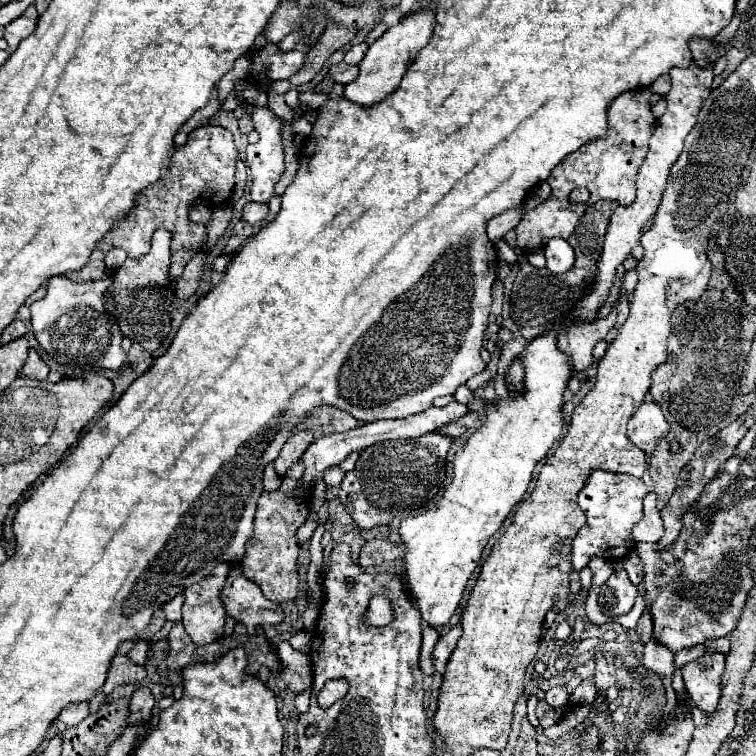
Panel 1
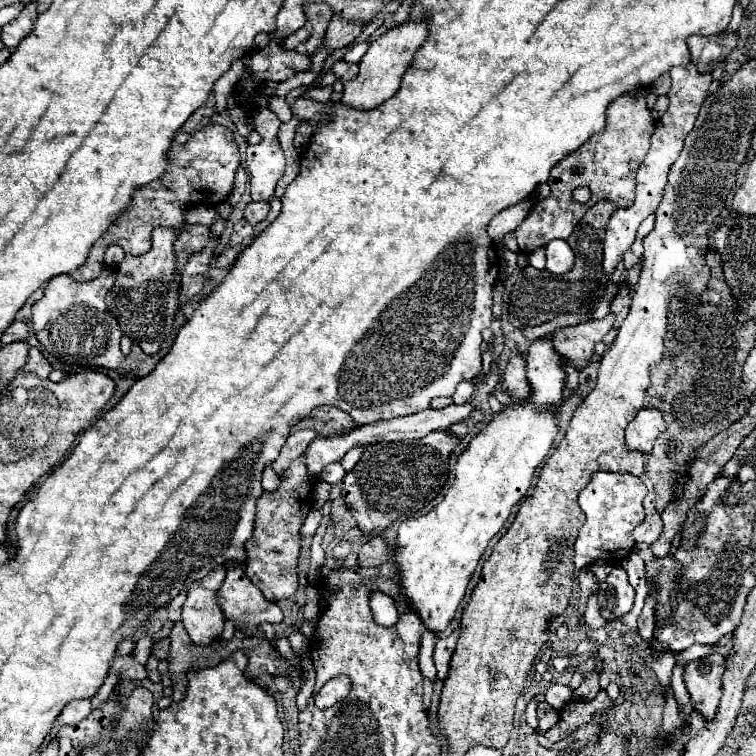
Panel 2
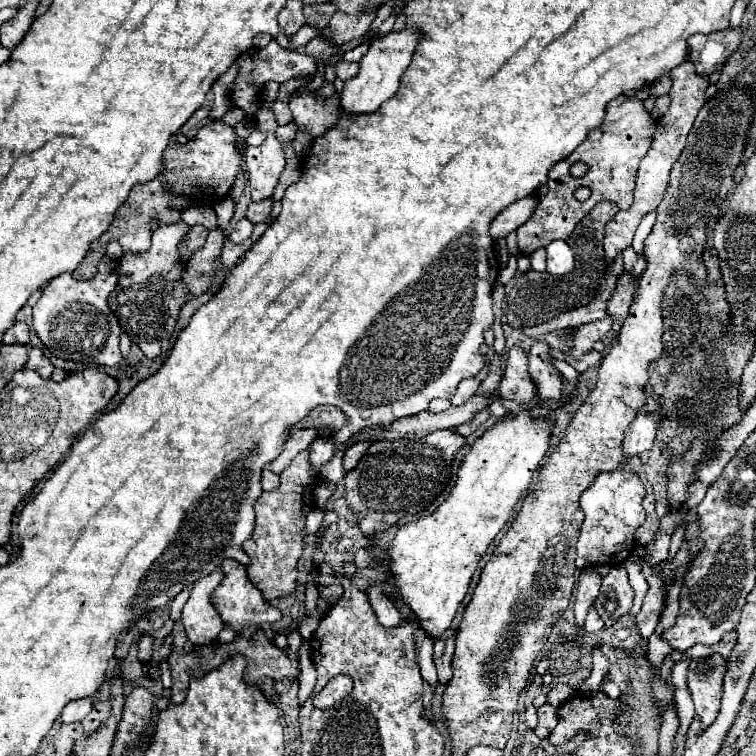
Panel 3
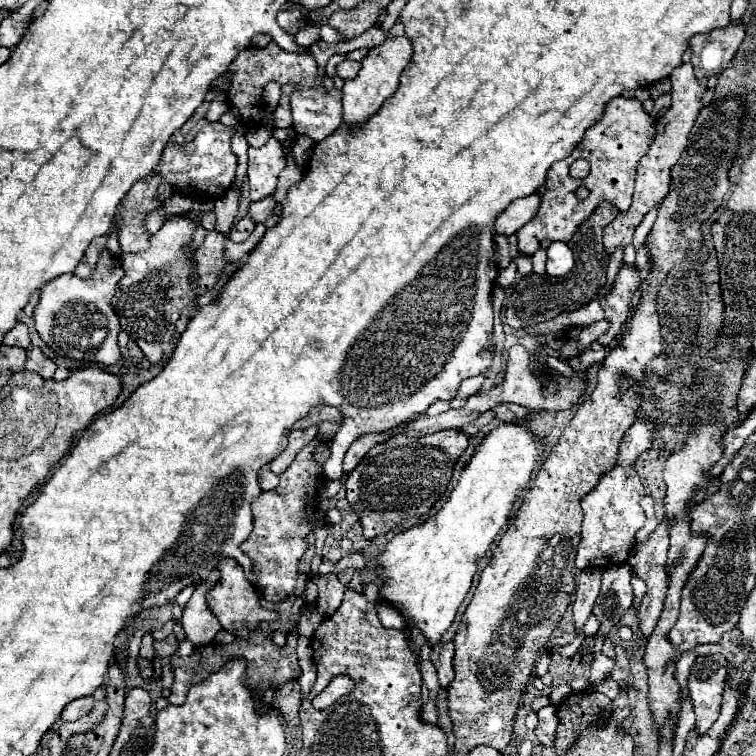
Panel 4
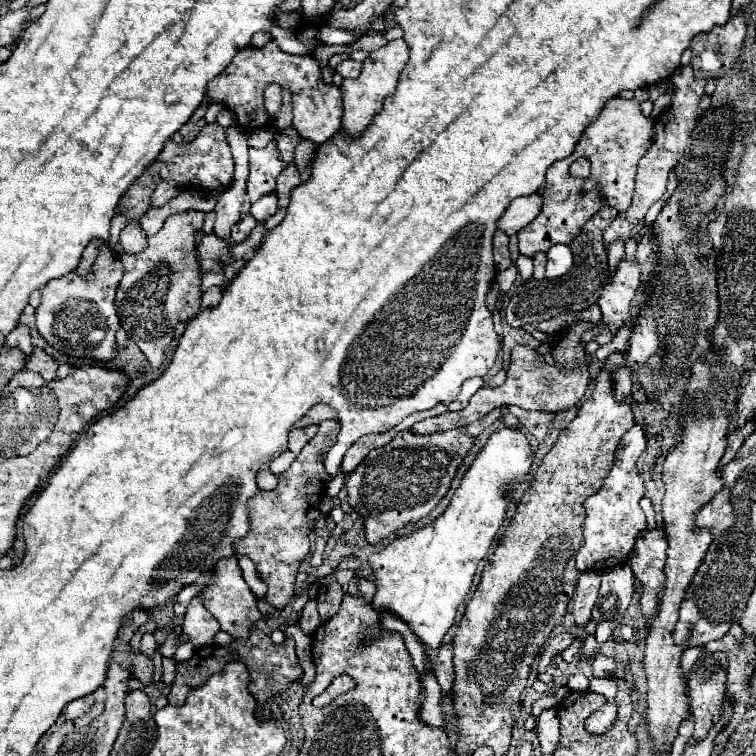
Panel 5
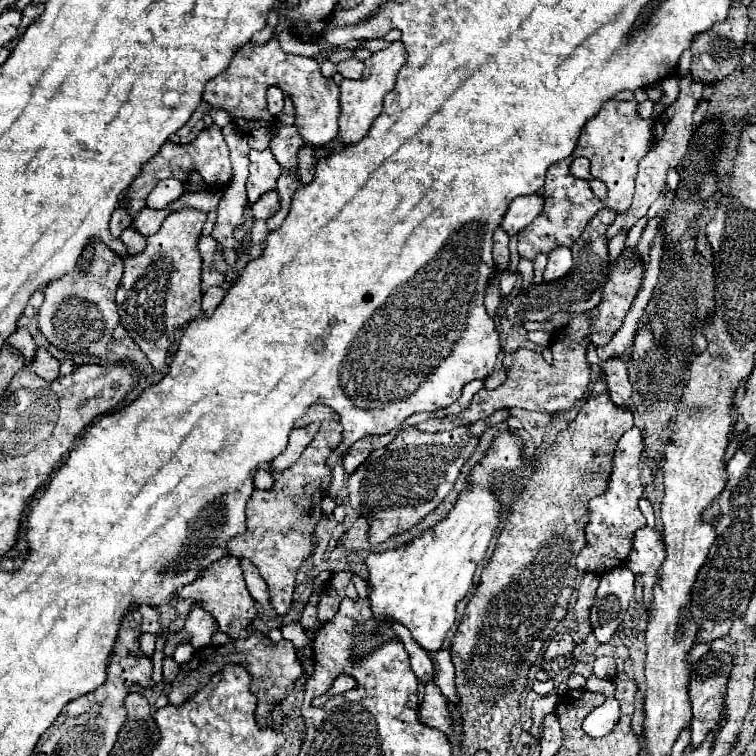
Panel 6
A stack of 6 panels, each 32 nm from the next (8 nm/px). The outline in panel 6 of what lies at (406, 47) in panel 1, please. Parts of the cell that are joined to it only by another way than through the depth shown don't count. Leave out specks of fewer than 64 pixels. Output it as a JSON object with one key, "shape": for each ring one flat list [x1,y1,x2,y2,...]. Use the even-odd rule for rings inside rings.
{"shape":[[392,42,386,50,374,52,364,64,364,76,360,80,342,80,340,84,340,118,338,118,338,136,340,144,358,144,366,134,376,116,382,112,382,100,388,92,392,92,396,84,396,76,406,60,404,44]]}

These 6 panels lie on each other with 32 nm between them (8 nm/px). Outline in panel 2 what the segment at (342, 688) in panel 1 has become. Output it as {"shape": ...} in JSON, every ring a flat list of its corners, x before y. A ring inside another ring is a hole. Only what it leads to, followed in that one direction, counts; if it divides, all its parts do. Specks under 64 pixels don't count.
{"shape":[[345,675,330,679,314,697,316,706,325,710,334,705,334,702,340,702,342,698,346,698,350,694,352,682]]}

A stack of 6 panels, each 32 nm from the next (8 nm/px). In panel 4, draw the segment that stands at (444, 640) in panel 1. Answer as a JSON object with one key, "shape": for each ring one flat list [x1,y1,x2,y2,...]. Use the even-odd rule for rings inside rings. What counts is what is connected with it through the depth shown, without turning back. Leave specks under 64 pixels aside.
{"shape":[[440,642,436,644,436,648,432,648,432,654,430,654,442,688,448,688,450,682,454,680,452,656,454,656,454,642]]}

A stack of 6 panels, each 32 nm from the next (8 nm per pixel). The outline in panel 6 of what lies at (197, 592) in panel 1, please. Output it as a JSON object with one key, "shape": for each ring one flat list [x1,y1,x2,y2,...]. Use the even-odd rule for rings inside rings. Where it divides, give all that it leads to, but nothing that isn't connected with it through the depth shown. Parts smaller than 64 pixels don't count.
{"shape":[[196,606,188,614,188,632,190,632,190,636,194,636,196,644,200,642,200,646,194,646,196,650,204,648,212,642,212,634,216,632,216,628,218,628,216,620,208,612,204,612,202,608]]}

